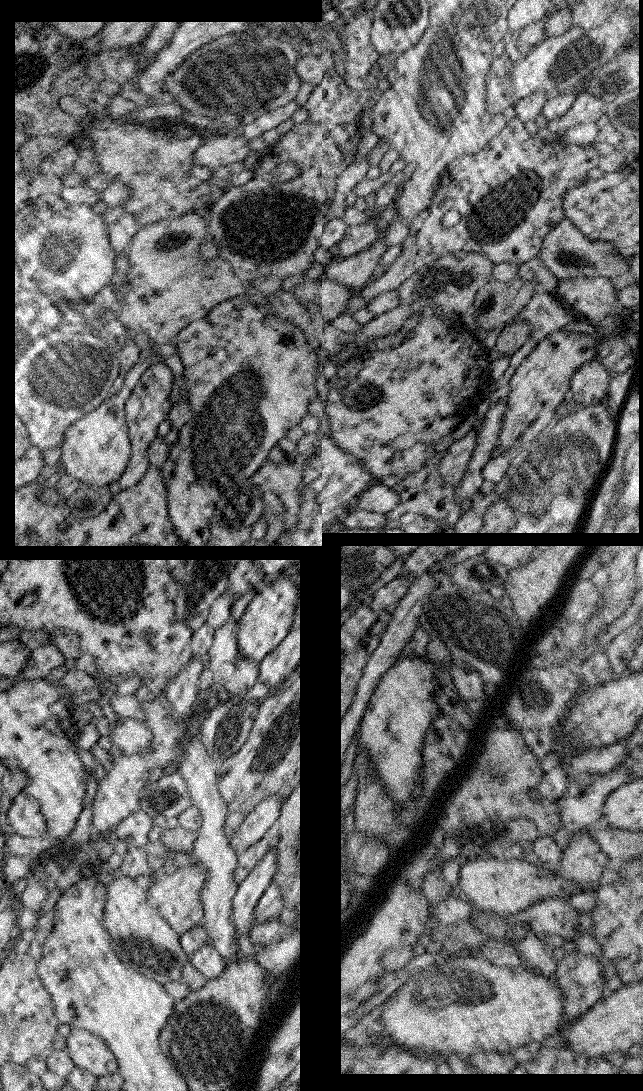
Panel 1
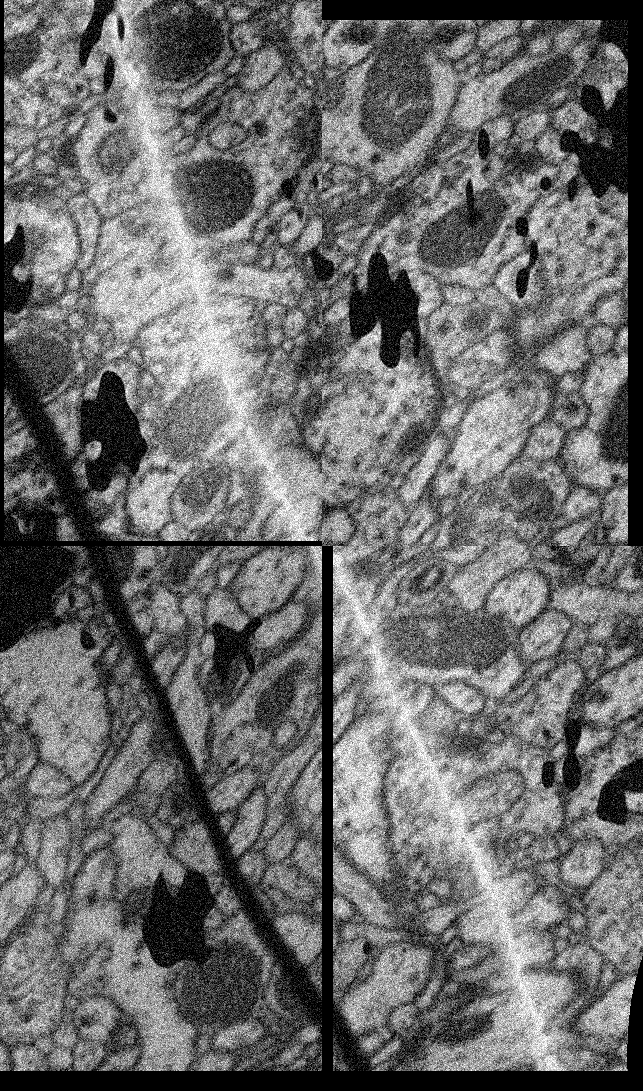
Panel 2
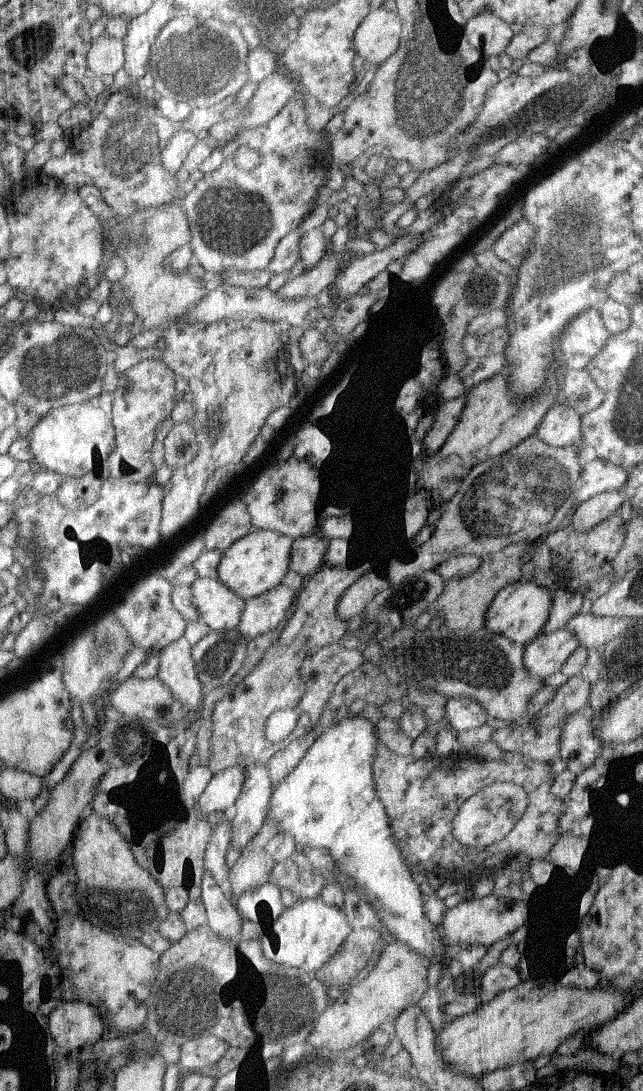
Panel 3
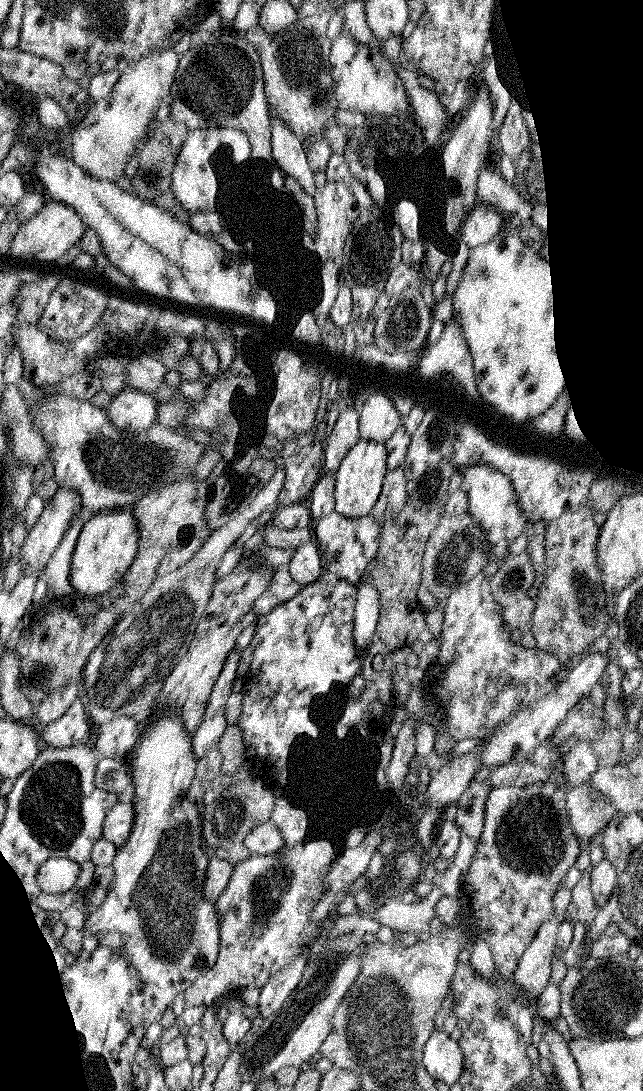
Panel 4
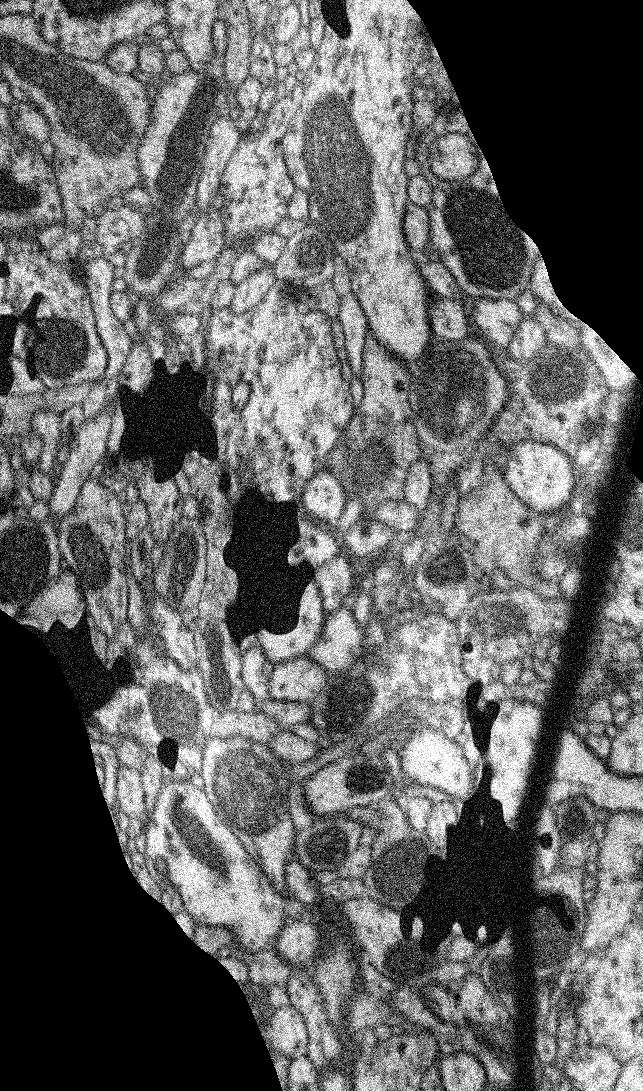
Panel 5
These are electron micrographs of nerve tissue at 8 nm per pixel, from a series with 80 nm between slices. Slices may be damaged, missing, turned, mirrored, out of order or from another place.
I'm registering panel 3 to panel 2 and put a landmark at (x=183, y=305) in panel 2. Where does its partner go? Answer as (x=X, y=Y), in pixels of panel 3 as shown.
(x=198, y=308)

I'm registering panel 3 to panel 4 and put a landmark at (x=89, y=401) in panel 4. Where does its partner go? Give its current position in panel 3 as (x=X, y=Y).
(x=503, y=726)

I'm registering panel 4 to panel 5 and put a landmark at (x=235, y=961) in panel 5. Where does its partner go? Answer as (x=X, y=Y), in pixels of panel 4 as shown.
(x=539, y=226)

